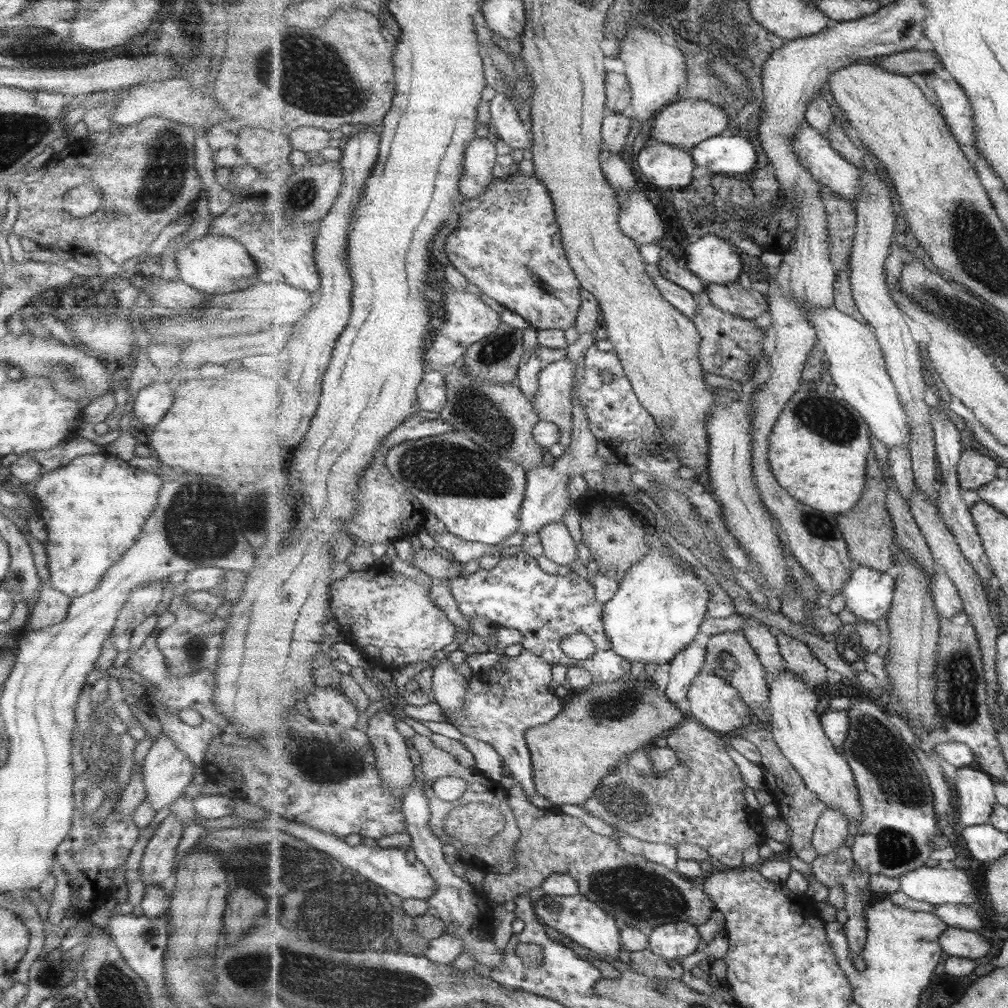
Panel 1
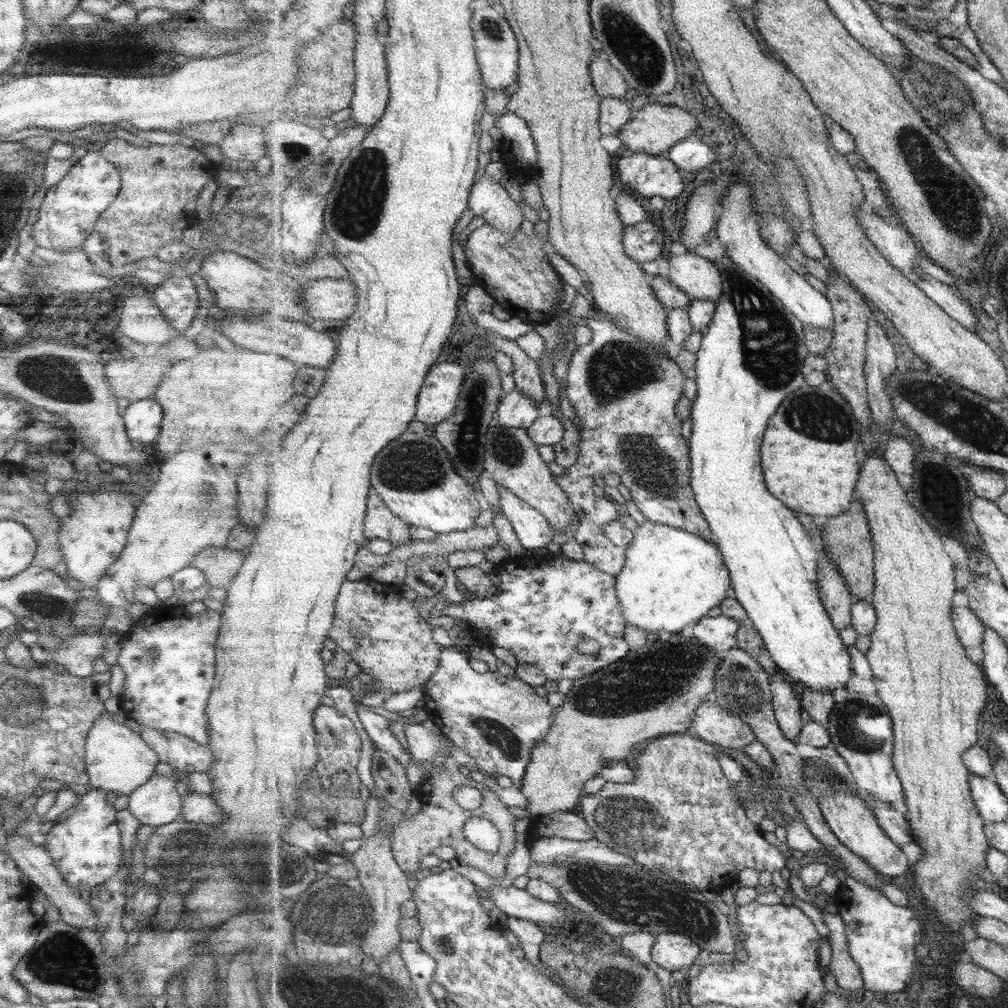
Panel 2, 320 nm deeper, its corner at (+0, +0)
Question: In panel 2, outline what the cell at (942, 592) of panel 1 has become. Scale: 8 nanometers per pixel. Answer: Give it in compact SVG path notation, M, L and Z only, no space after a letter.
M957 606L954 610L954 626L965 648L982 647L986 624L968 607Z

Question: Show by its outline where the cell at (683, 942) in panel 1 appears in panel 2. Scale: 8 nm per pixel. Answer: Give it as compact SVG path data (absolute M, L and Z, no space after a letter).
M676 932L661 933L652 950L652 960L670 972L684 971L695 964L702 948L691 937Z

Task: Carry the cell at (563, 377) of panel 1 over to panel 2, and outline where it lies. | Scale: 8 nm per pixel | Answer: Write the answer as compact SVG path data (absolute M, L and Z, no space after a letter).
M515 389L501 400L495 424L528 429L540 416L540 405Z

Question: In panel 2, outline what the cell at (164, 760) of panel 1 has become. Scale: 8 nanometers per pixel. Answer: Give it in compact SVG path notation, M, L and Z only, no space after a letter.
M153 774L128 794L127 809L141 825L162 827L179 819L182 797L175 791L175 782Z

